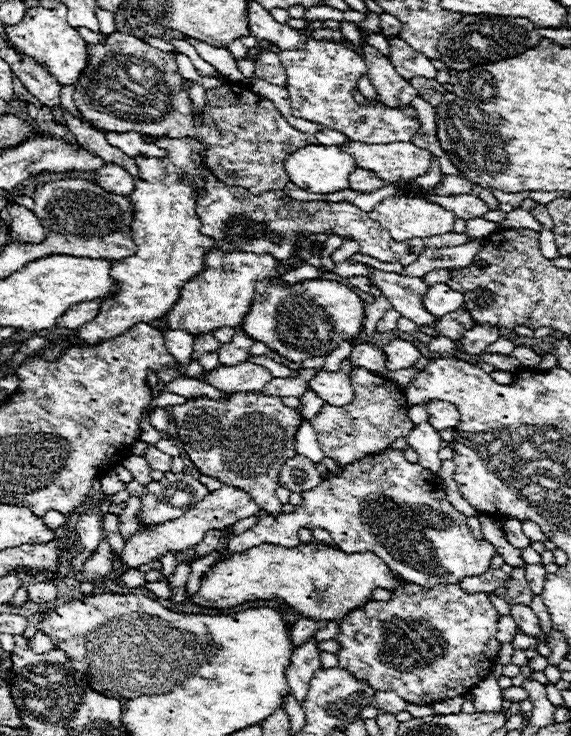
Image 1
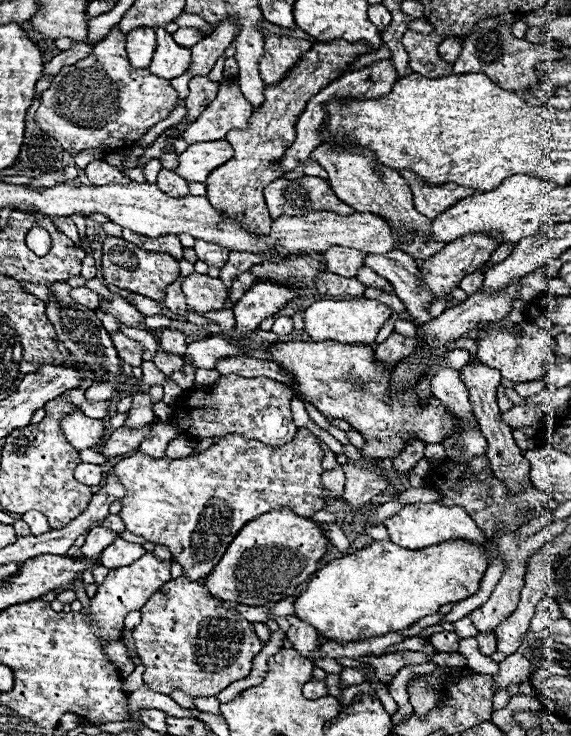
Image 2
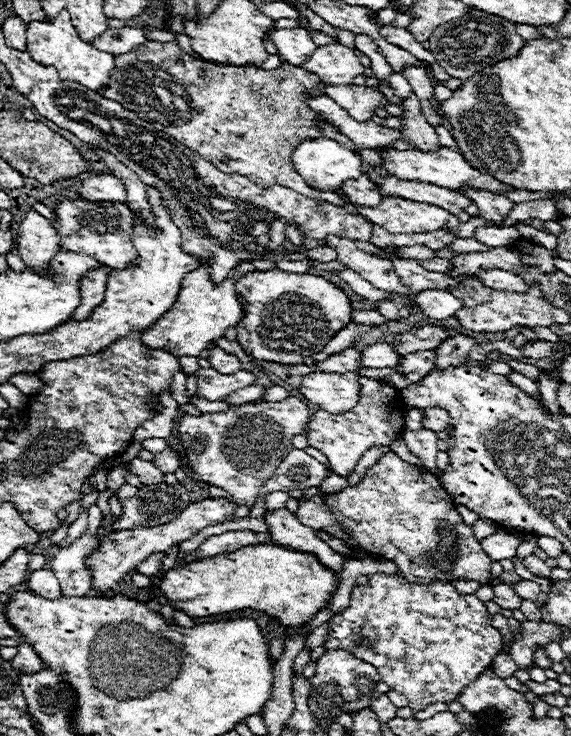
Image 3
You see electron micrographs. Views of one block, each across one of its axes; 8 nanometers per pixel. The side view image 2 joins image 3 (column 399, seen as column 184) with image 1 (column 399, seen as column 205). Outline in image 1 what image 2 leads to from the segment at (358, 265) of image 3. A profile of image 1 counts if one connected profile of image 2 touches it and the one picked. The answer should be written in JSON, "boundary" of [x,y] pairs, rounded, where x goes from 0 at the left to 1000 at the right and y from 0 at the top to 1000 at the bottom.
{"boundary":[[[644,361],[644,367],[651,370],[648,383],[680,405],[680,410],[694,424],[701,424],[701,429],[722,435],[732,443],[757,443],[767,435],[743,421],[739,402],[750,389],[739,378],[704,375],[694,370],[669,370],[651,361]]]}

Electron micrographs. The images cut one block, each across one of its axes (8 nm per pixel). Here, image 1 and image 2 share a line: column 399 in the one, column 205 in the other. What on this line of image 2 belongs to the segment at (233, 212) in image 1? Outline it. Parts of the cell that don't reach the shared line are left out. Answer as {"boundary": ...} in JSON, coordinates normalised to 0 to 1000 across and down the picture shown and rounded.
{"boundary":[[[343,326],[340,332],[340,342],[347,345],[347,351],[375,364],[389,364],[396,356],[399,356],[399,345],[403,340],[385,334],[385,332],[375,332],[375,329],[354,329],[354,326]]]}

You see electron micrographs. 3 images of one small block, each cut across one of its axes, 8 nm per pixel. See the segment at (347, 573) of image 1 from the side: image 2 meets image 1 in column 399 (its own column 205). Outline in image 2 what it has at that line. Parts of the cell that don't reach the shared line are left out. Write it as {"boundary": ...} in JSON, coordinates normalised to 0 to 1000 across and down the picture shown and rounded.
{"boundary":[[[504,690],[476,693],[448,707],[438,707],[406,734],[389,761],[378,766],[357,796],[375,813],[431,821],[462,823],[480,821],[501,810],[511,810],[543,780],[557,774],[557,764],[567,755],[574,731],[564,726],[557,709],[515,698]]]}

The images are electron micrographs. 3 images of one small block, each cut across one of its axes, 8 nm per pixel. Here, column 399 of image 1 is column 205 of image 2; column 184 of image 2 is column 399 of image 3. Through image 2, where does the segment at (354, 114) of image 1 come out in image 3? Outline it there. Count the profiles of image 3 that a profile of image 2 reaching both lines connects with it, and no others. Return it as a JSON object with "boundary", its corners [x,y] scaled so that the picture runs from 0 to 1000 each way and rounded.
{"boundary":[[[567,125],[550,133],[539,133],[536,141],[560,158],[567,158],[578,168],[592,171],[595,179],[623,196],[623,201],[673,201],[694,190],[711,190],[711,185],[701,177],[655,168],[651,163],[623,166],[609,152],[602,152],[602,147],[585,141],[581,133],[574,133]]]}

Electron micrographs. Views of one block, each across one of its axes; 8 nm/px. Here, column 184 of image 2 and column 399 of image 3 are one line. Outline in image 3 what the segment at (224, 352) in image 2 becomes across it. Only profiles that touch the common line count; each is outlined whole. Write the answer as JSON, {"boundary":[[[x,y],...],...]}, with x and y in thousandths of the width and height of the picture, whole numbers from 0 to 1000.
{"boundary":[[[662,465],[644,473],[637,473],[637,484],[630,495],[637,500],[690,500],[701,489],[701,481],[694,481],[694,473],[680,465]]]}

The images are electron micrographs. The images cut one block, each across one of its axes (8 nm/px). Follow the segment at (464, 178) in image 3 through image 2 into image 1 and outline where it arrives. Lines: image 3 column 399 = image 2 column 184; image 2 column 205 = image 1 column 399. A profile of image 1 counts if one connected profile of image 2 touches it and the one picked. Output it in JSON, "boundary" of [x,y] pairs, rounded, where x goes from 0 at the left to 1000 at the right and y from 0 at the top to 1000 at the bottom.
{"boundary":[[[613,190],[602,204],[616,209],[627,228],[655,234],[673,247],[718,247],[753,231],[757,209],[722,193],[637,196]]]}

